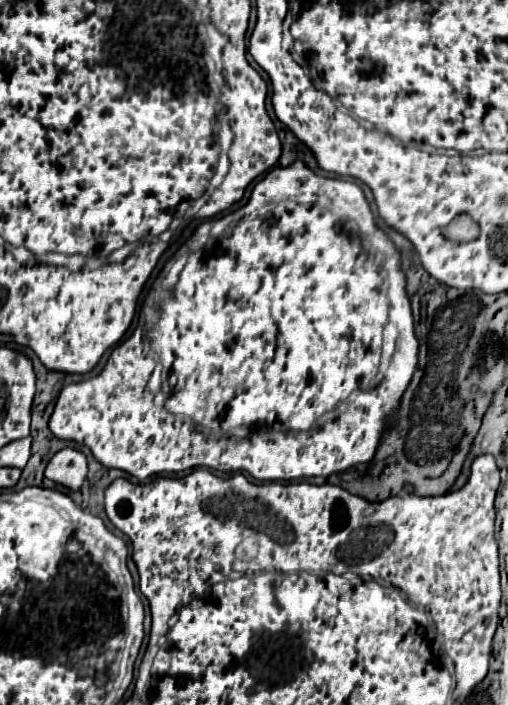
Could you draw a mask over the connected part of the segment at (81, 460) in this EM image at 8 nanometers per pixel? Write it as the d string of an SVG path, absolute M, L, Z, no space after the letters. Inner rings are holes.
M64 447L50 459L46 477L60 487L66 487L70 491L78 491L86 479L86 473L88 473L86 455L78 449Z

